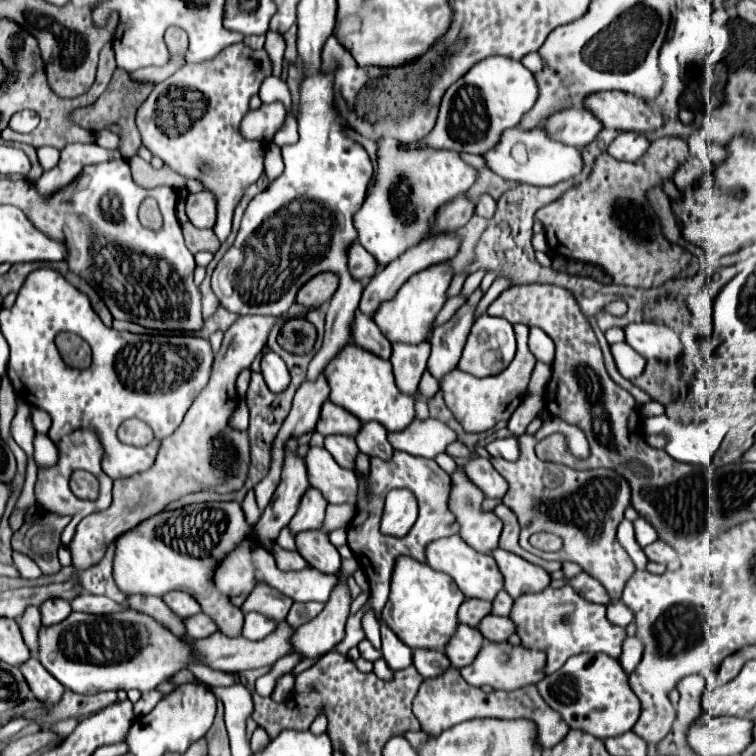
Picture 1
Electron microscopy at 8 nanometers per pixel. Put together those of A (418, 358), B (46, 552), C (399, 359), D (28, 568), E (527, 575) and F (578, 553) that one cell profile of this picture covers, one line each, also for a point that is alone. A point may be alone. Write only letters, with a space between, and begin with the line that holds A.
A C
B
D
E
F

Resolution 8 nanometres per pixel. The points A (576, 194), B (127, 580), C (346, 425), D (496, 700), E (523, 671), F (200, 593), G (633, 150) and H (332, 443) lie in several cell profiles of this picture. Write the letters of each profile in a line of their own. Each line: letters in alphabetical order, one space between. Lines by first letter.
A
B F
C
D
E
G
H

